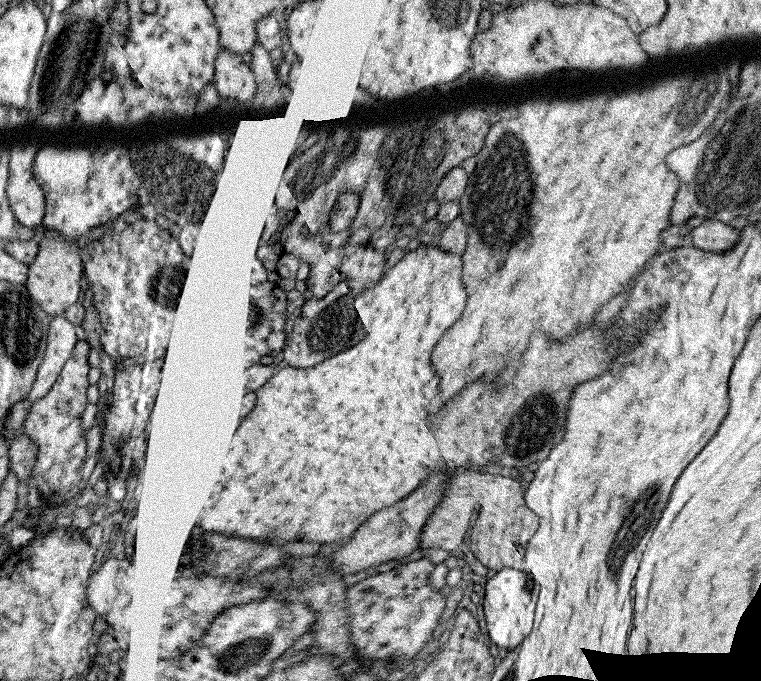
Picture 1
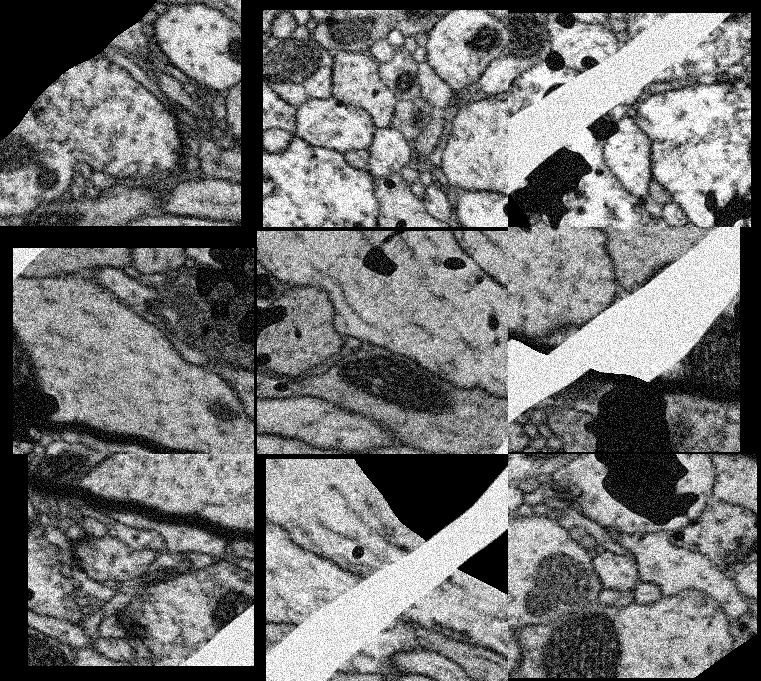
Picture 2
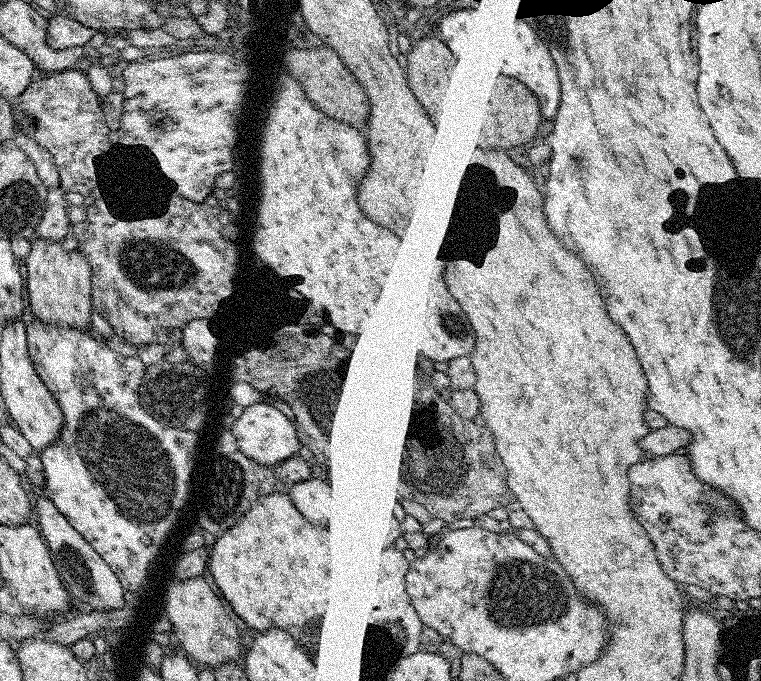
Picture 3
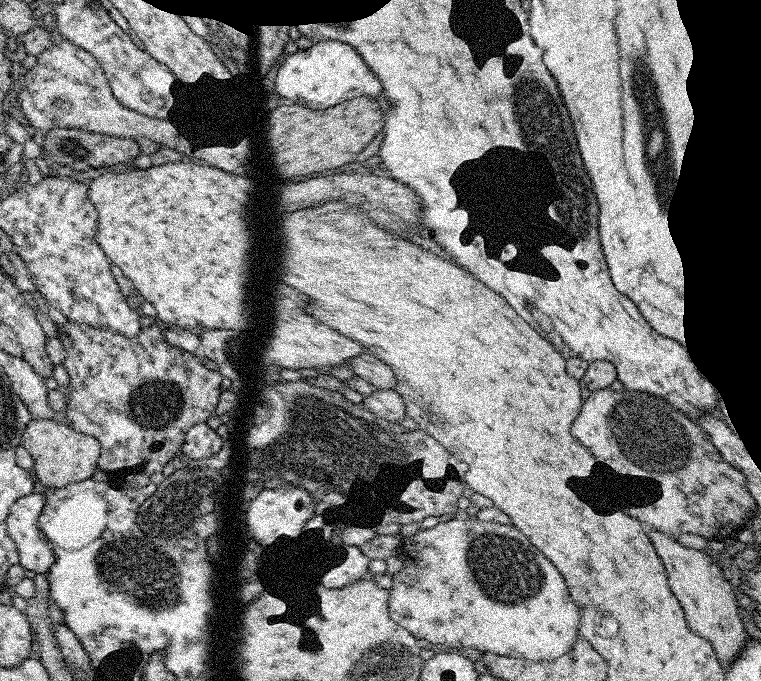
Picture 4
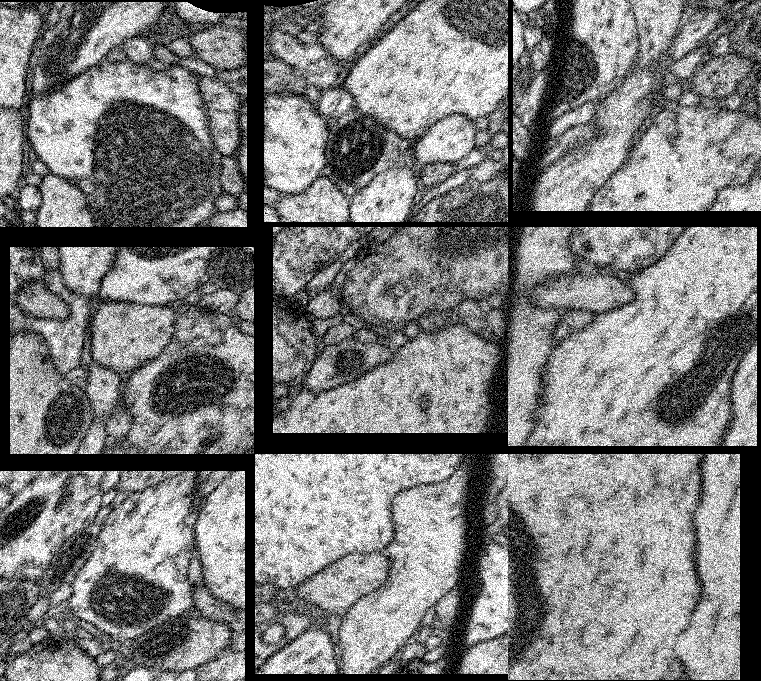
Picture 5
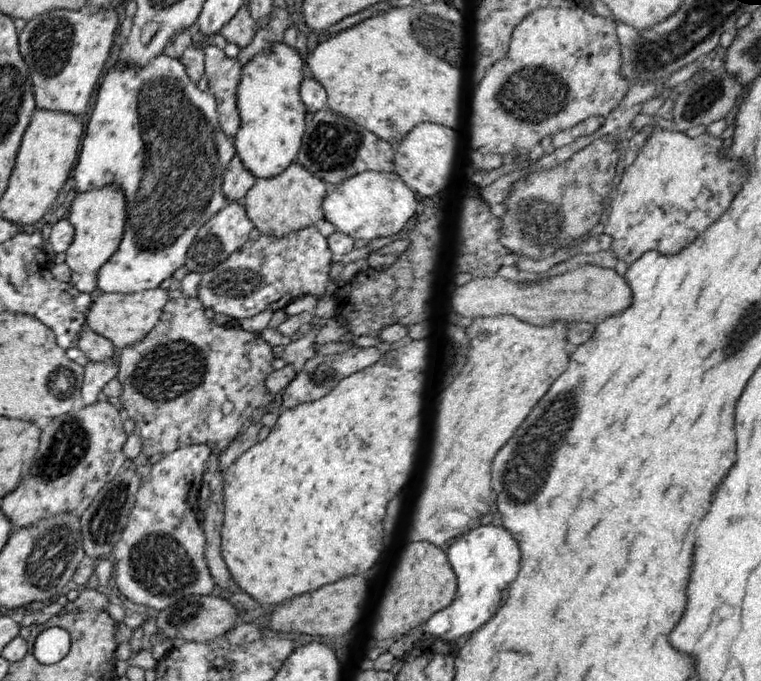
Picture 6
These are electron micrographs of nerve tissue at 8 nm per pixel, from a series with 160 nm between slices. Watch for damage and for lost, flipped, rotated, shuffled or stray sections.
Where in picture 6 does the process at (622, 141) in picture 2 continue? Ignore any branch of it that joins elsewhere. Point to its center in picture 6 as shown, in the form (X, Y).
(99, 213)

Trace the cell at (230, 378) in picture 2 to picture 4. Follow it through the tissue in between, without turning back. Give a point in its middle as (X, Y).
(707, 598)

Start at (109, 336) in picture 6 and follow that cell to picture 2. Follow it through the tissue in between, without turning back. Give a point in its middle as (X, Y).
(581, 47)

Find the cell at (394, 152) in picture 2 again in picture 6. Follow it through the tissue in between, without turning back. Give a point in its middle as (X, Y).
(223, 74)

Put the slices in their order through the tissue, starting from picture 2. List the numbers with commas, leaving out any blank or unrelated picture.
2, 1, 4, 3, 5, 6

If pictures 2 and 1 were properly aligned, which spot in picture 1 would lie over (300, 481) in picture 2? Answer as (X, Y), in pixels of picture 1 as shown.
(750, 449)

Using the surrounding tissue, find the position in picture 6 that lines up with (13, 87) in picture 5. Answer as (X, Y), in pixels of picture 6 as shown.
(70, 112)

